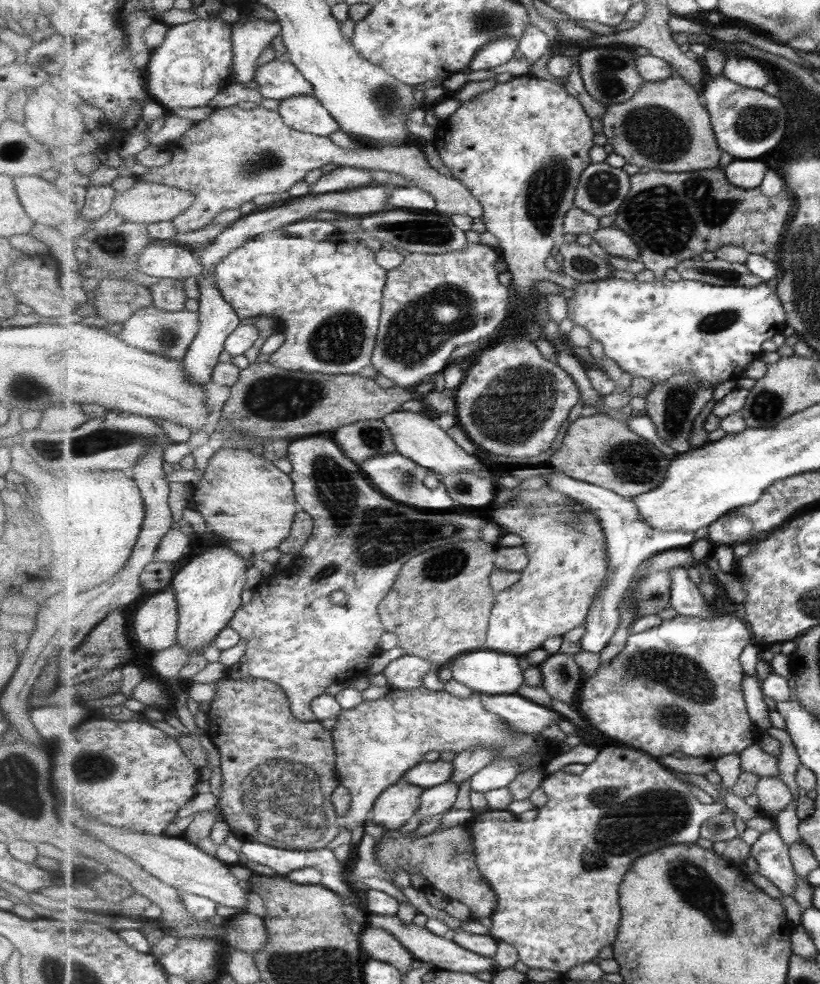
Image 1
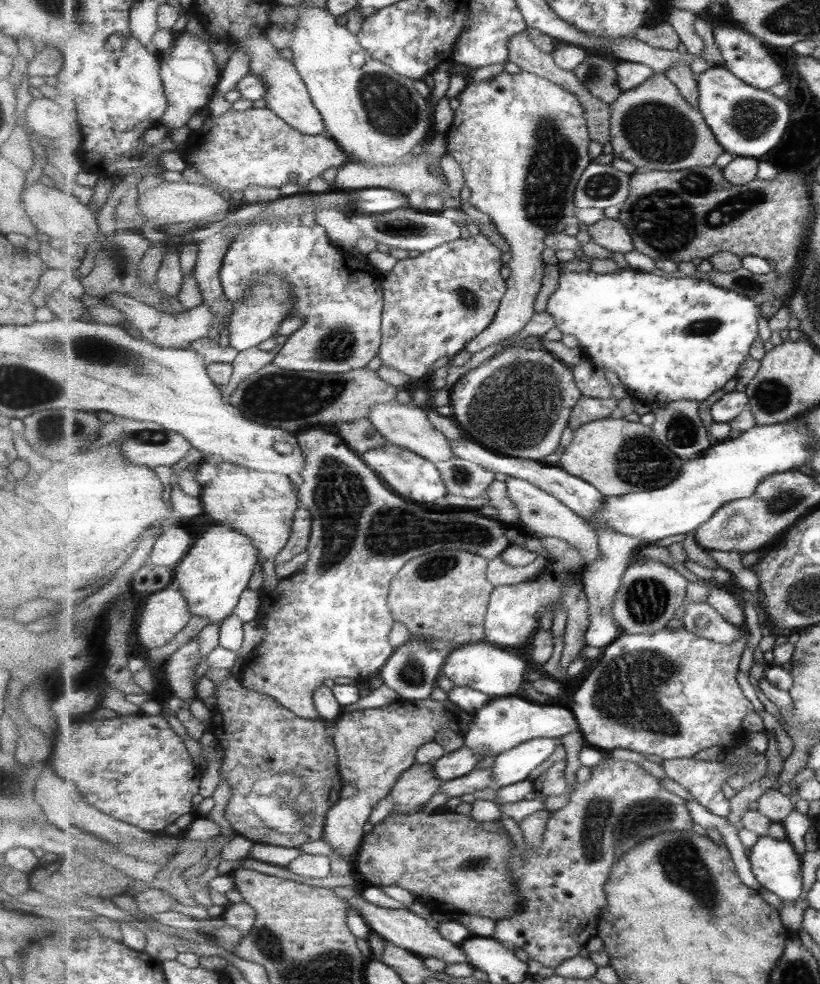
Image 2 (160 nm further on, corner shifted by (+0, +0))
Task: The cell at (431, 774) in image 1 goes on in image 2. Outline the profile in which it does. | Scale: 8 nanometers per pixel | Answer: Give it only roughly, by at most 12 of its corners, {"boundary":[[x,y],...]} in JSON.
{"boundary":[[463,745],[434,763],[445,782],[467,776],[483,758]]}

